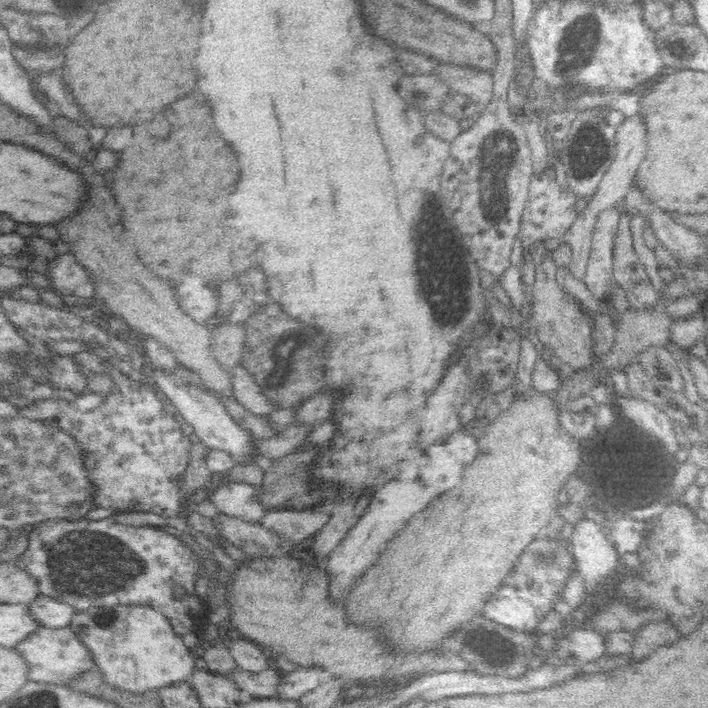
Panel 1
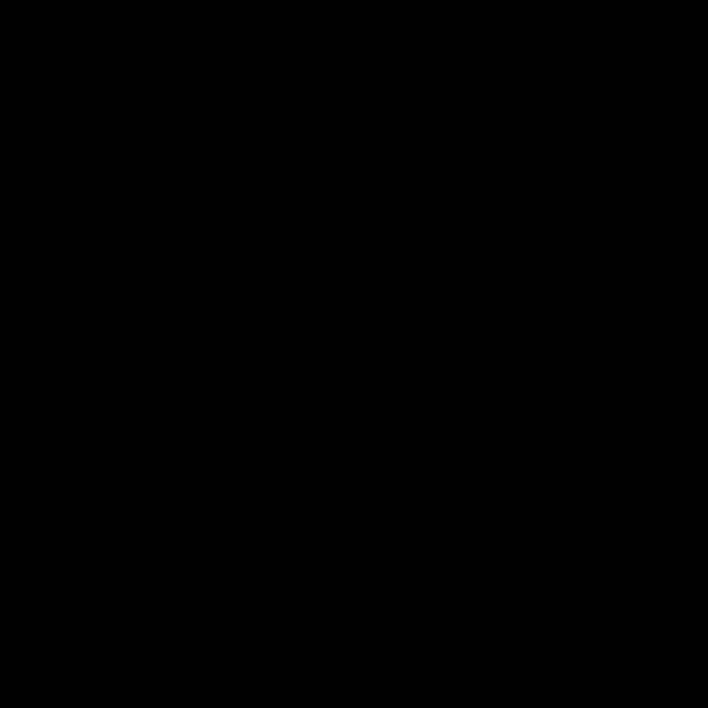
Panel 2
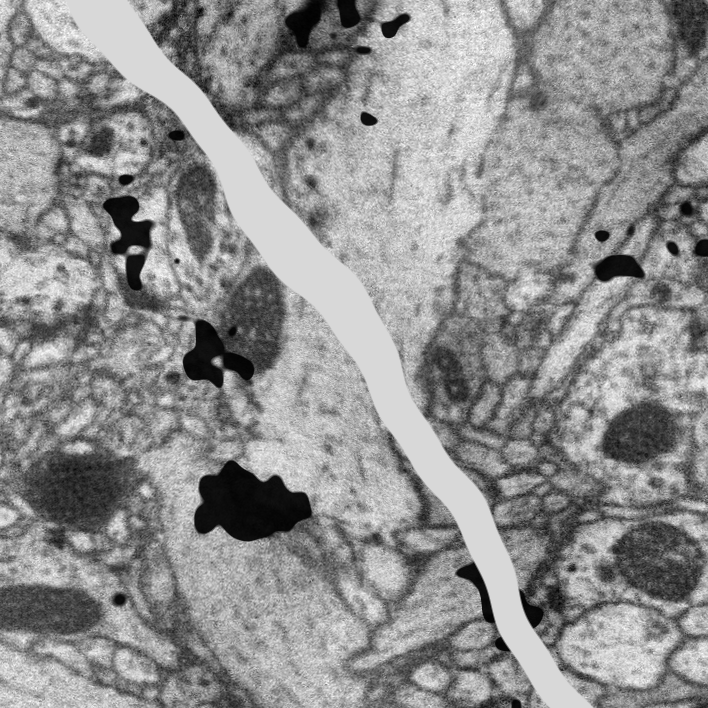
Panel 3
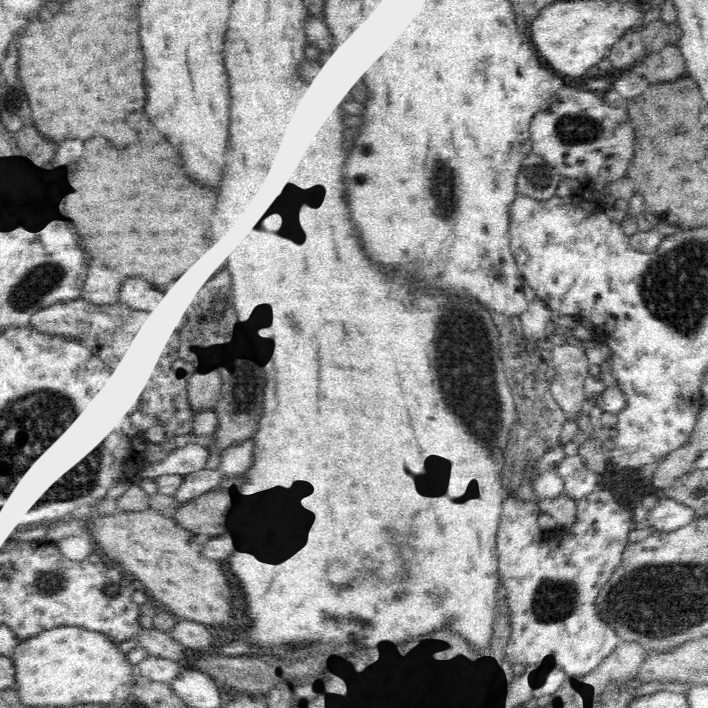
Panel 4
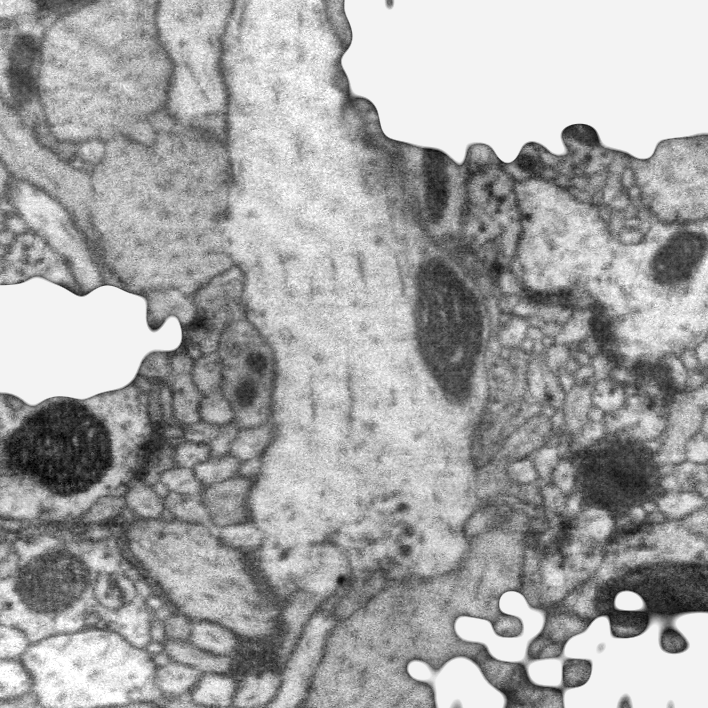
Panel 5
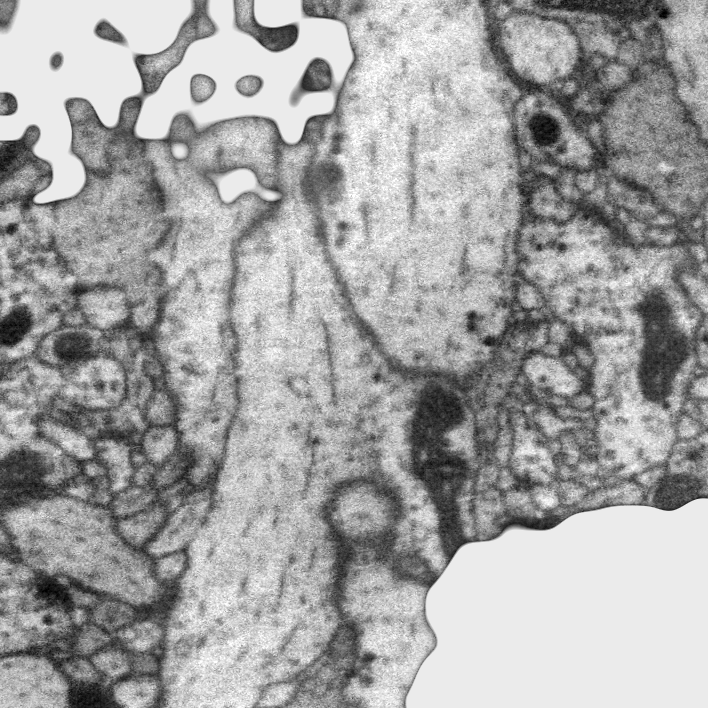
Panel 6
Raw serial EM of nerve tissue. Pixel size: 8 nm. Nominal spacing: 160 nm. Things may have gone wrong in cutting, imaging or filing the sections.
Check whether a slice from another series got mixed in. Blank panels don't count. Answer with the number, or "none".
none

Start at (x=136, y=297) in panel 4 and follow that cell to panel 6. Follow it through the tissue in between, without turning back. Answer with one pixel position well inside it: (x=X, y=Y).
(x=104, y=308)

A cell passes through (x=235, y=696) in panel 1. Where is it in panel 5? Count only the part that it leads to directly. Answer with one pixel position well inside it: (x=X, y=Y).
(x=177, y=680)

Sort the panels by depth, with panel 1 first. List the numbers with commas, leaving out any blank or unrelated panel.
1, 3, 5, 4, 6

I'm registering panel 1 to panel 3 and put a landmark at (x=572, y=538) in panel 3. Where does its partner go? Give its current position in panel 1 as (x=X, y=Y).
(x=160, y=552)

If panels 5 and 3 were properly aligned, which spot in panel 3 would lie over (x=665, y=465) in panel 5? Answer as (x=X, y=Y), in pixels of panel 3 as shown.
(x=28, y=483)

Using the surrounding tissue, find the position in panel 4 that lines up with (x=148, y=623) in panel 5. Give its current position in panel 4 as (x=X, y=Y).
(x=152, y=620)

